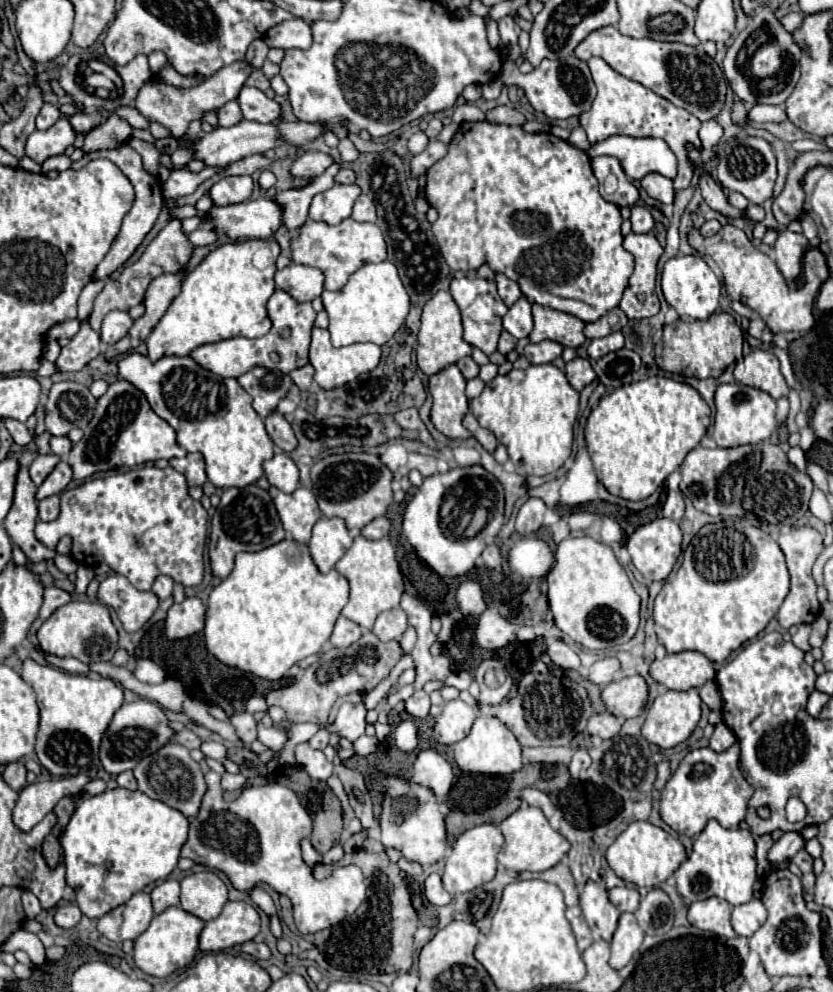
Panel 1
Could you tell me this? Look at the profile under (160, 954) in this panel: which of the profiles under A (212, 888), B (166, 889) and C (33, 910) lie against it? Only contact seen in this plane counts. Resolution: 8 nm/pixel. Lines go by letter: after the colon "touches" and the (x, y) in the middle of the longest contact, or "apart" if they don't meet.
A: touches (192, 914)
B: touches (166, 909)
C: apart

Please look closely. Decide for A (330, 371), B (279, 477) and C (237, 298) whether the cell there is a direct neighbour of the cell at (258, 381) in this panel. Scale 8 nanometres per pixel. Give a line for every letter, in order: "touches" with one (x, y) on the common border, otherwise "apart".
A: apart
B: apart
C: apart

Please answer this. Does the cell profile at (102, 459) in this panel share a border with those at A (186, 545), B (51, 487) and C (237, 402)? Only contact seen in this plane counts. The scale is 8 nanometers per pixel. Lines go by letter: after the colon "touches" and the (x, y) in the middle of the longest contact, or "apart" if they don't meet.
A: touches (115, 471)
B: touches (70, 468)
C: touches (155, 412)

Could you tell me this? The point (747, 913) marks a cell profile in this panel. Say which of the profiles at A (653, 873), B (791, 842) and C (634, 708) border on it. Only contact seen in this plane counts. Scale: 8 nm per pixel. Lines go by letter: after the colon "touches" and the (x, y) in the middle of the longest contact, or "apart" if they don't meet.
A: apart
B: apart
C: apart

